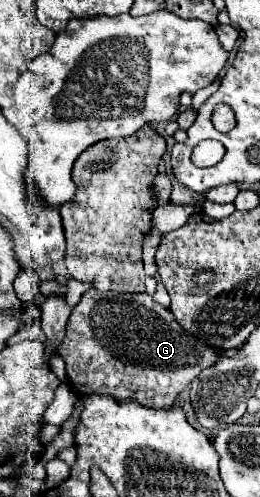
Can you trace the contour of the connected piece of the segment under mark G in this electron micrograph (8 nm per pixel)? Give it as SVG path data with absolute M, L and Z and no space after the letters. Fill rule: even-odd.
M91 289L83 293L81 301L75 305L69 321L65 339L59 347L59 355L65 361L67 377L71 377L71 389L85 397L87 393L111 393L115 399L135 397L143 405L153 405L155 409L171 407L177 395L187 389L203 369L219 361L219 349L213 349L191 333L187 333L173 317L169 309L159 305L147 293L115 293Z

